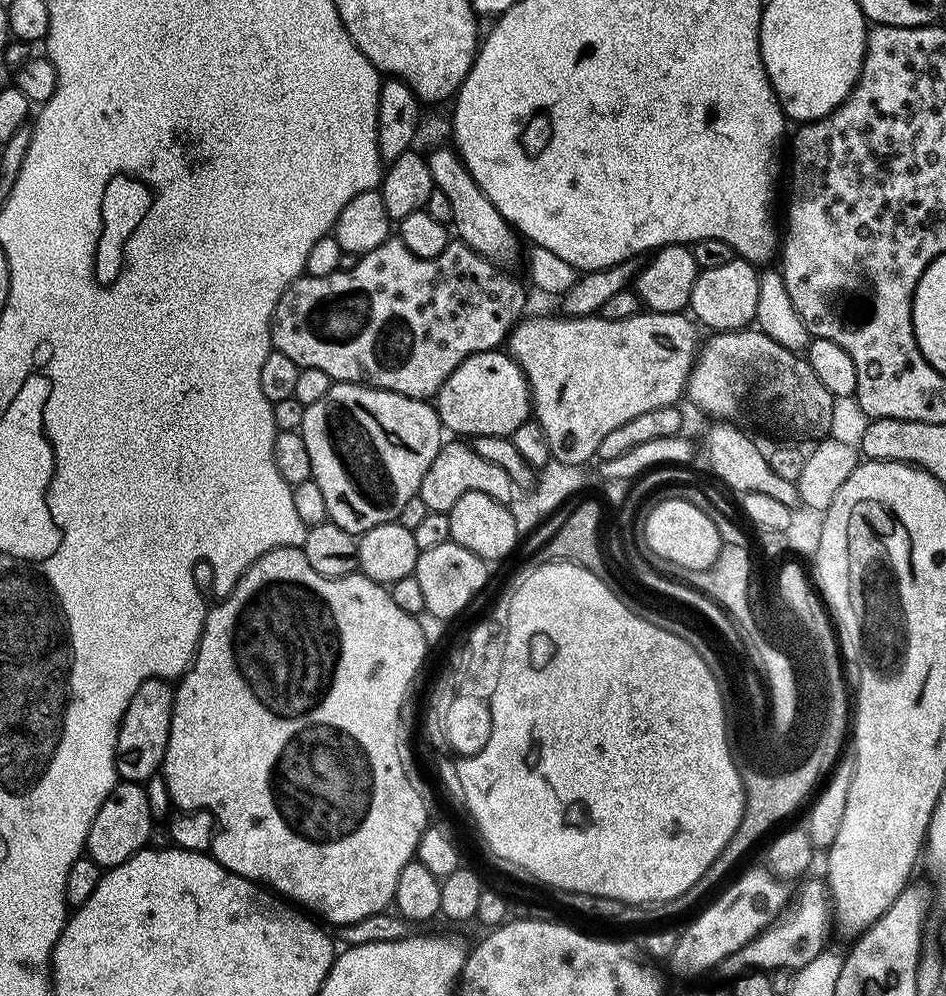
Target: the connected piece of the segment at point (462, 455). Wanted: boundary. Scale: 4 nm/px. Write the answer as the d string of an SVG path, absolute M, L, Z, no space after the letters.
M452 438L449 444L448 441L441 443L438 454L434 454L434 462L430 462L430 470L426 470L422 478L418 495L422 498L422 502L426 502L428 511L449 513L454 504L458 502L458 498L469 494L470 491L489 495L498 503L508 506L513 489L510 474L506 474L502 466L494 462L486 462L486 458L482 458L482 454L478 454L471 443L460 438Z

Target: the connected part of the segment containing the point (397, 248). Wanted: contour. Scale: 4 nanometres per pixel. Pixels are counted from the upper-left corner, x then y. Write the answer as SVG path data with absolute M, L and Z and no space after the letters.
M389 238L374 250L364 253L356 262L355 268L349 272L335 271L328 276L303 275L295 280L282 294L272 315L272 347L277 352L292 358L299 369L313 368L322 370L332 382L346 384L367 384L370 388L385 388L387 392L397 392L408 397L409 400L428 400L435 397L440 387L458 370L466 358L475 352L490 352L499 349L512 335L512 329L520 323L525 315L524 303L528 296L524 288L511 276L511 271L505 270L500 264L473 250L466 244L450 242L437 257L416 257L399 238Z

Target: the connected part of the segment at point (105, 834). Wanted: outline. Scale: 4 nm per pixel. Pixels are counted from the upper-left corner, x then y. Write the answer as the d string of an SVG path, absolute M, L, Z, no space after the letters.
M117 782L114 790L110 790L106 802L102 802L102 810L94 814L86 845L87 859L93 860L102 870L126 862L151 841L148 839L152 836L152 825L154 819L147 802L145 785L140 782Z

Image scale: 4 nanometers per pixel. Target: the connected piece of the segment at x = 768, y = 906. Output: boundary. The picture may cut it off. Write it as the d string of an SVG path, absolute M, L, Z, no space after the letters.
M764 866L742 872L711 903L695 913L697 916L689 922L688 929L680 932L680 941L670 959L674 971L681 972L684 976L696 976L699 972L710 971L711 968L713 971L726 957L742 950L746 942L762 935L784 915L790 904L789 885Z

